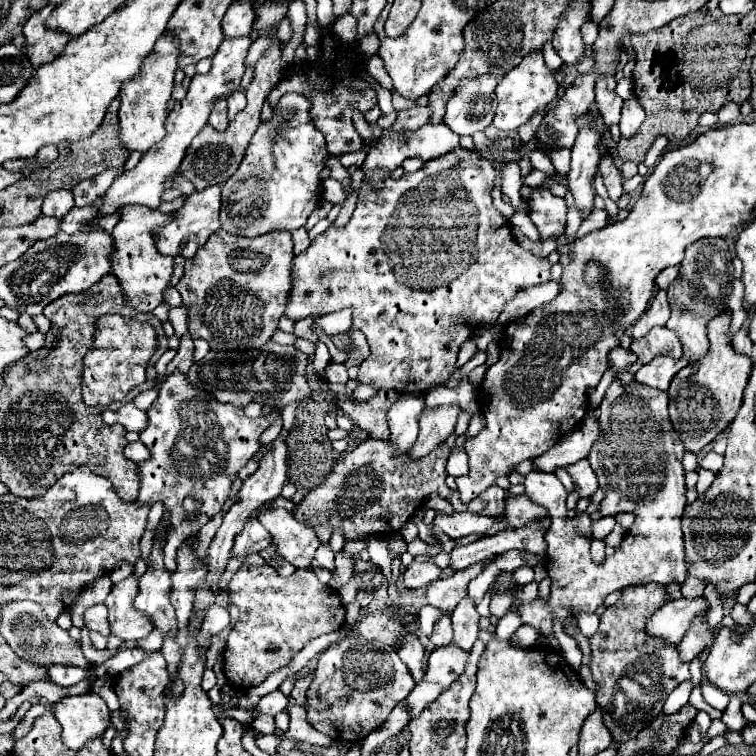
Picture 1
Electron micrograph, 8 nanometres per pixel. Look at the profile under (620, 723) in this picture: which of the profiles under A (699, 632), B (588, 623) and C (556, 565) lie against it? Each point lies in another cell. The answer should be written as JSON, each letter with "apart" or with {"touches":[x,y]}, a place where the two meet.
{"A":{"touches":[679,656]},"B":{"touches":[597,628]},"C":{"touches":[643,583]}}

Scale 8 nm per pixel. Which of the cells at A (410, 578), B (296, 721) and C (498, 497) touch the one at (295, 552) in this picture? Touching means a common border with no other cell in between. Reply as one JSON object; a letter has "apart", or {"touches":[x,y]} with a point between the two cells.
{"A":"apart","B":"apart","C":{"touches":[301,522]}}

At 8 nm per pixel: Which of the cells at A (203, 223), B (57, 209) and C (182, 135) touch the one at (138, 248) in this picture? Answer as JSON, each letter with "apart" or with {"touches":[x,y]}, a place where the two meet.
{"A":{"touches":[156,238]},"B":"apart","C":{"touches":[140,205]}}

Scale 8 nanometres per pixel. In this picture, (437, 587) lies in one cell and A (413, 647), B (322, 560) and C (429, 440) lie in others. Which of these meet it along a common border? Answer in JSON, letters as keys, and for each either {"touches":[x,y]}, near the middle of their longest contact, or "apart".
{"A":"apart","B":"apart","C":"apart"}

